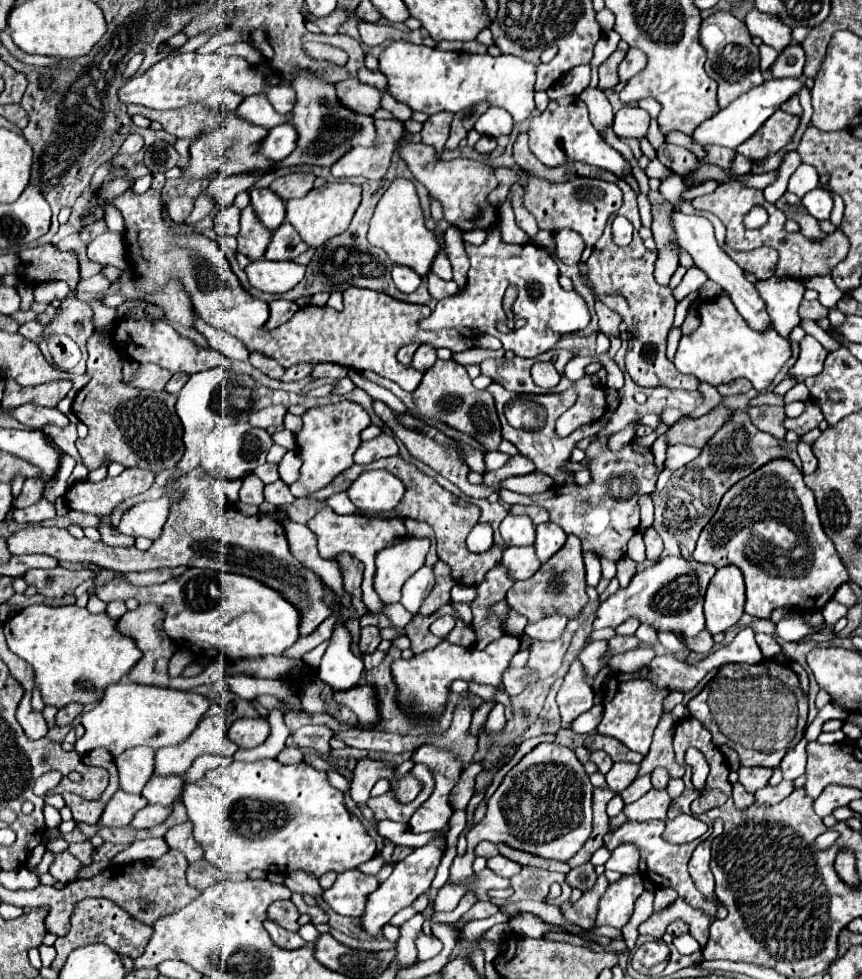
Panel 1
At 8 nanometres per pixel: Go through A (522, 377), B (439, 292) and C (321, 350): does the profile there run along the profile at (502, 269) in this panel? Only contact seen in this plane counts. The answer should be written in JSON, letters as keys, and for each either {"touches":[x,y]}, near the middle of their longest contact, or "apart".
{"A":{"touches":[525,357]},"B":{"touches":[448,296]},"C":{"touches":[442,329]}}

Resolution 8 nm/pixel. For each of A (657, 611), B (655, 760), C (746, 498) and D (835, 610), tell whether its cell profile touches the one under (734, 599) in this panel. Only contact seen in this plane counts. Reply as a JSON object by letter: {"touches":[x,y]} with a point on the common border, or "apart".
{"A":{"touches":[704,598]},"B":"apart","C":{"touches":[743,580]},"D":"apart"}

